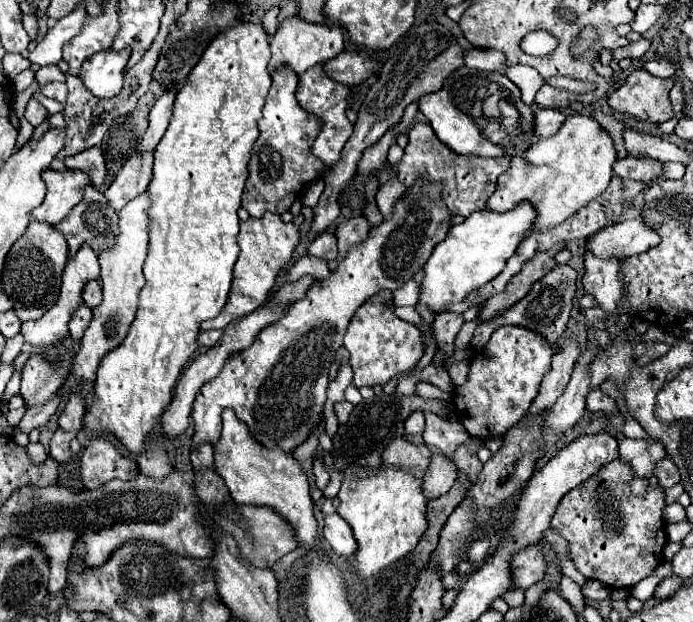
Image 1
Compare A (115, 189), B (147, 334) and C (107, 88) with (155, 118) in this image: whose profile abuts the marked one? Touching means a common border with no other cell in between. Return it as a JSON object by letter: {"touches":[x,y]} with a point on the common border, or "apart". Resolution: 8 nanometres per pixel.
{"A":{"touches":[145,150]},"B":{"touches":[169,121]},"C":"apart"}

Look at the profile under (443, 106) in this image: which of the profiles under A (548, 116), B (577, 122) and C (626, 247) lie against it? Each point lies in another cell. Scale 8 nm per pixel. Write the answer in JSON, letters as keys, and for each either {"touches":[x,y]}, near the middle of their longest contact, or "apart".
{"A":{"touches":[535,123]},"B":{"touches":[525,151]},"C":"apart"}

